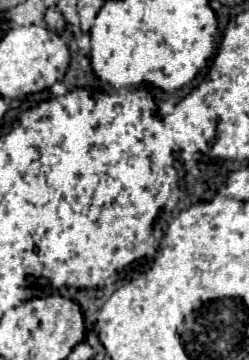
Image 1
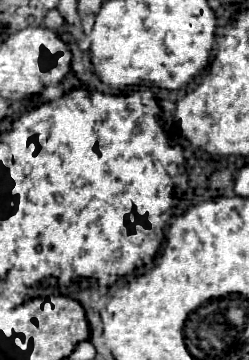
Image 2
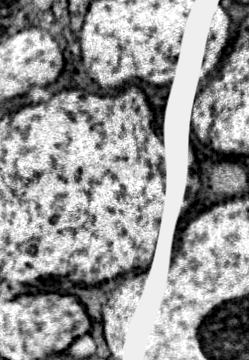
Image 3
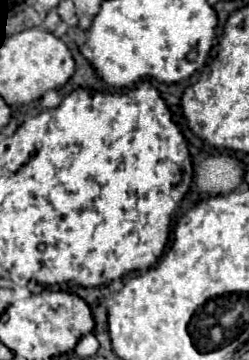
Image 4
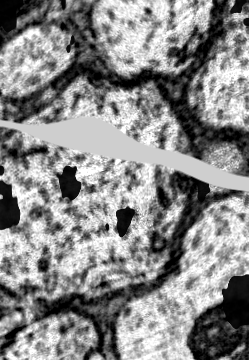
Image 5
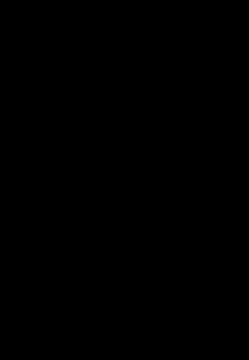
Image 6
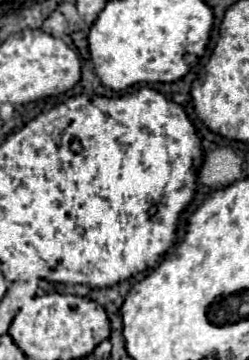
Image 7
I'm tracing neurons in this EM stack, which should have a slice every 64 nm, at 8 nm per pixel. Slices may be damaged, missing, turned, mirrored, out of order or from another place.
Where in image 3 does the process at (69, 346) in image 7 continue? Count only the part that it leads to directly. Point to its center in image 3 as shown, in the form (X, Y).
(35, 324)

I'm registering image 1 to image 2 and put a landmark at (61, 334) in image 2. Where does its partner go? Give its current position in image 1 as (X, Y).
(61, 334)

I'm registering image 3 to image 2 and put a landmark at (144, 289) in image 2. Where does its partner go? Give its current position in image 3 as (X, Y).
(136, 288)

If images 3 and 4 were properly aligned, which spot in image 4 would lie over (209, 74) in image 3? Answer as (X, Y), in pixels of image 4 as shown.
(198, 71)

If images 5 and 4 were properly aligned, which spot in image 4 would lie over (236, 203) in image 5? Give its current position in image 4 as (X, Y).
(234, 204)

